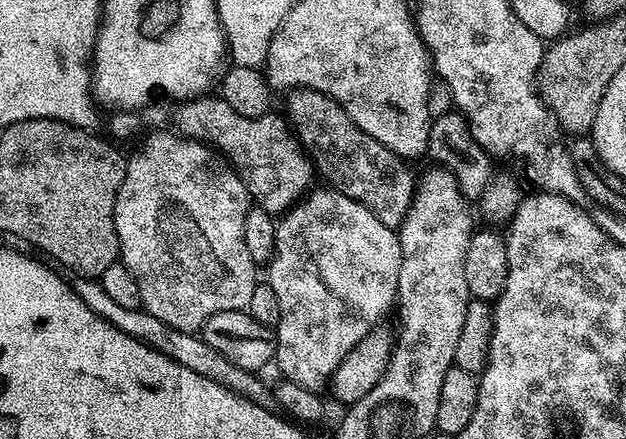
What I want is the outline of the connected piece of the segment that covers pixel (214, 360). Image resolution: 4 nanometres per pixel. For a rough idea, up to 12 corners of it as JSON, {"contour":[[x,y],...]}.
{"contour":[[99,279],[76,293],[118,330],[258,406],[276,408],[257,373],[203,335],[174,330],[143,307],[122,310]]}

